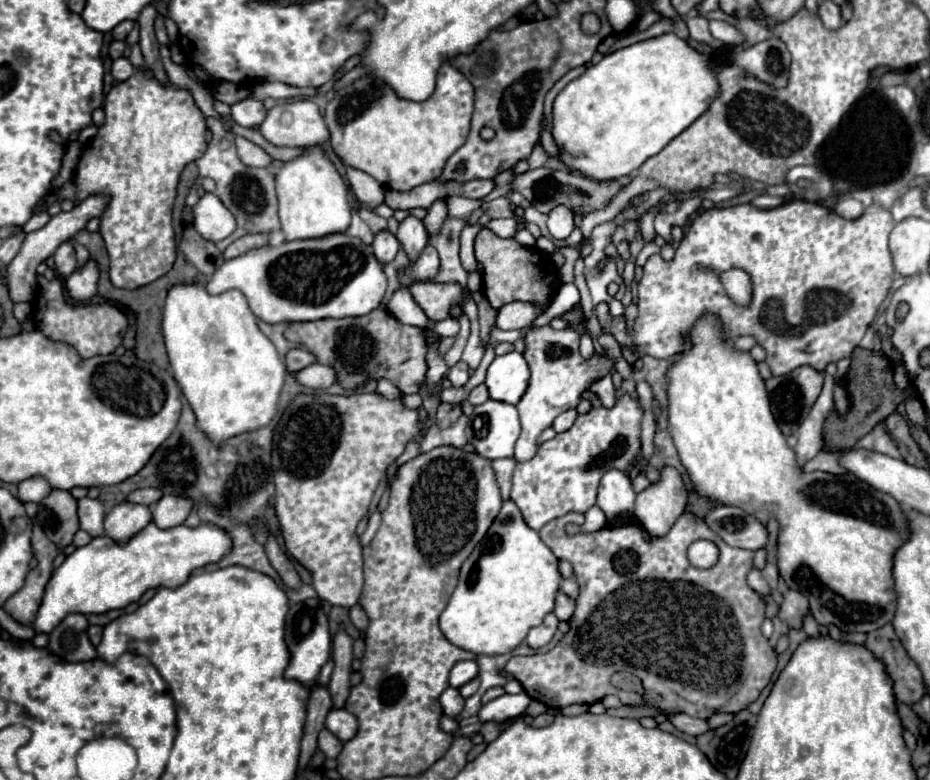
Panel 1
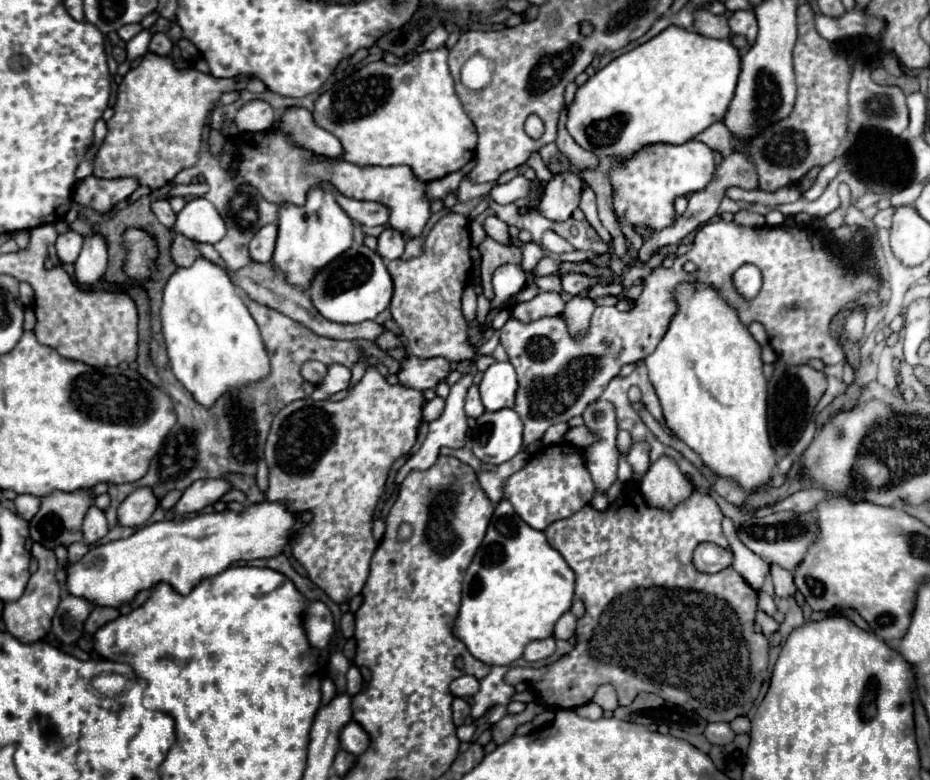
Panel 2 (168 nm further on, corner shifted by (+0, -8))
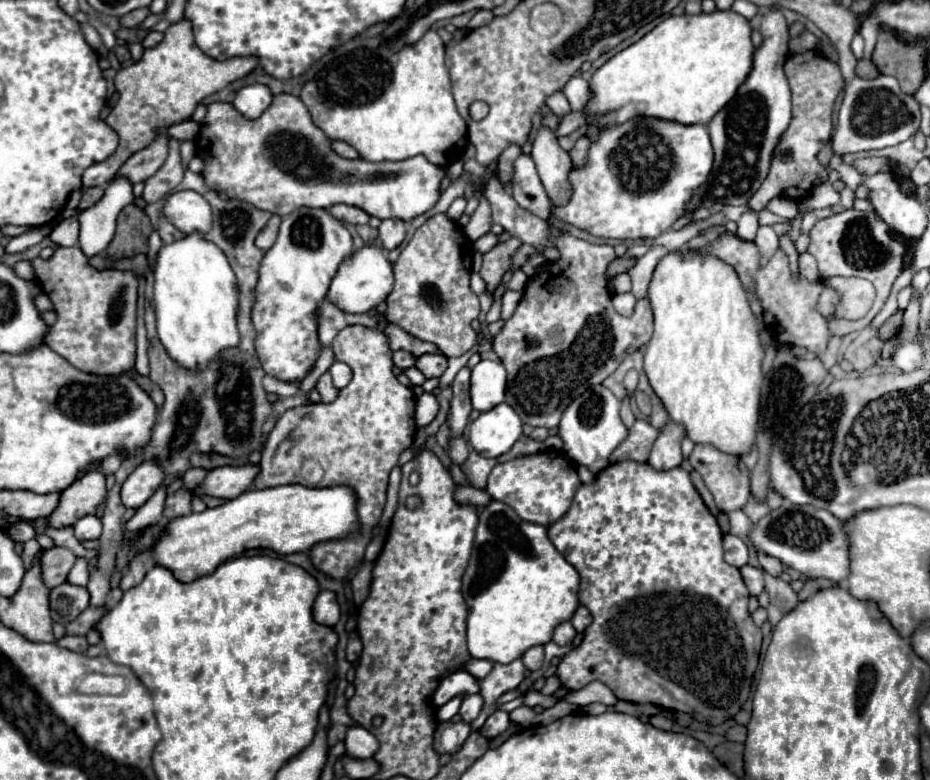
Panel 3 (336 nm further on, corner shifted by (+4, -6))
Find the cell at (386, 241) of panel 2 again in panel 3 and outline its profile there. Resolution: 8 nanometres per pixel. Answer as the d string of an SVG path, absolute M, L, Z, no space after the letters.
M382 220L382 224L380 224L380 242L382 242L382 248L386 248L386 250L394 250L394 248L398 248L400 246L400 242L404 240L404 236L406 236L406 230L404 230L404 222L400 222L400 220Z

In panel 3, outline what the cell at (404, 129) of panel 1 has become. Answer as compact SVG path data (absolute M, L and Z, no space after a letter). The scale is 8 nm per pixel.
M428 30L416 46L392 54L390 50L362 50L342 56L328 64L320 74L306 82L300 94L306 104L312 122L324 130L330 140L344 140L354 146L360 158L368 162L382 160L406 160L412 156L426 156L428 162L448 168L454 160L462 158L468 146L468 128L462 116L456 112L456 104L450 92L450 78L444 64L444 42L436 30Z

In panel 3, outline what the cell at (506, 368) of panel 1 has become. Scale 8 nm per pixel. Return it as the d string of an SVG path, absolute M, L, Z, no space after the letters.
M480 360L472 368L472 386L470 386L470 396L472 396L472 406L480 412L492 410L494 406L504 402L504 392L506 392L506 370L500 362L492 360Z

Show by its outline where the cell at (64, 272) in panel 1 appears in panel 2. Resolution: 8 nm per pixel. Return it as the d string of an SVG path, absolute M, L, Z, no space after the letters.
M68 230L68 232L60 234L58 240L56 240L56 244L54 244L58 258L64 264L74 264L76 258L78 258L78 254L80 254L82 242L84 242L84 238L78 232L74 232L74 230Z

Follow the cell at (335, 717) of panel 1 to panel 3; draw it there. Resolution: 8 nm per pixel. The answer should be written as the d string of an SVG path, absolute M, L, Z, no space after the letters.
M352 726L346 732L344 744L346 744L346 754L352 758L372 758L374 752L378 750L376 738L362 726Z

